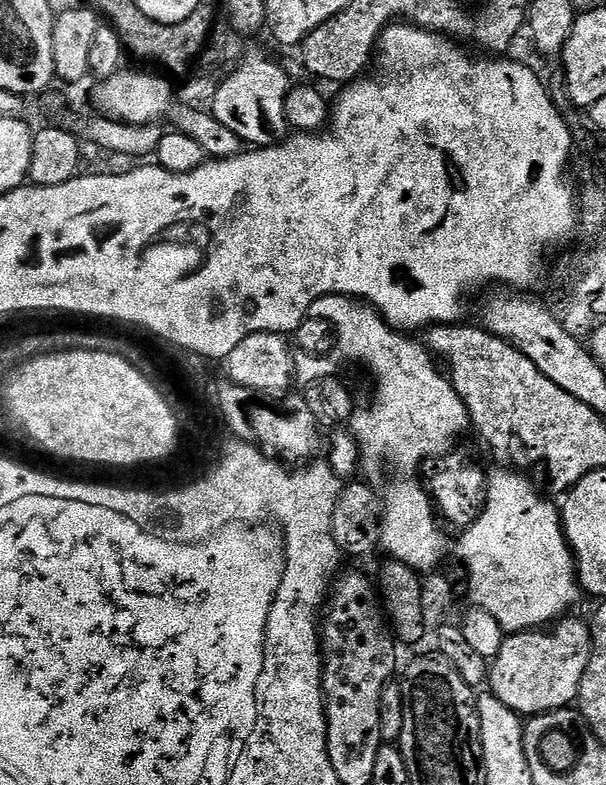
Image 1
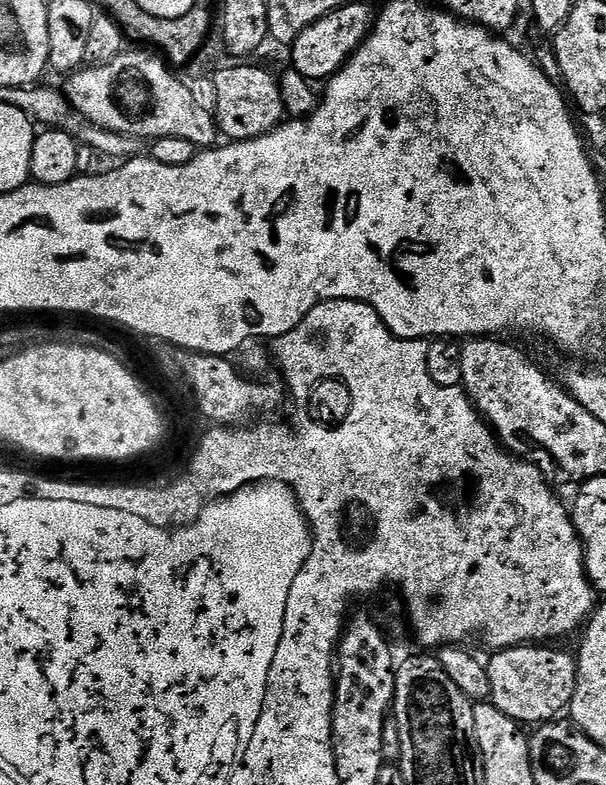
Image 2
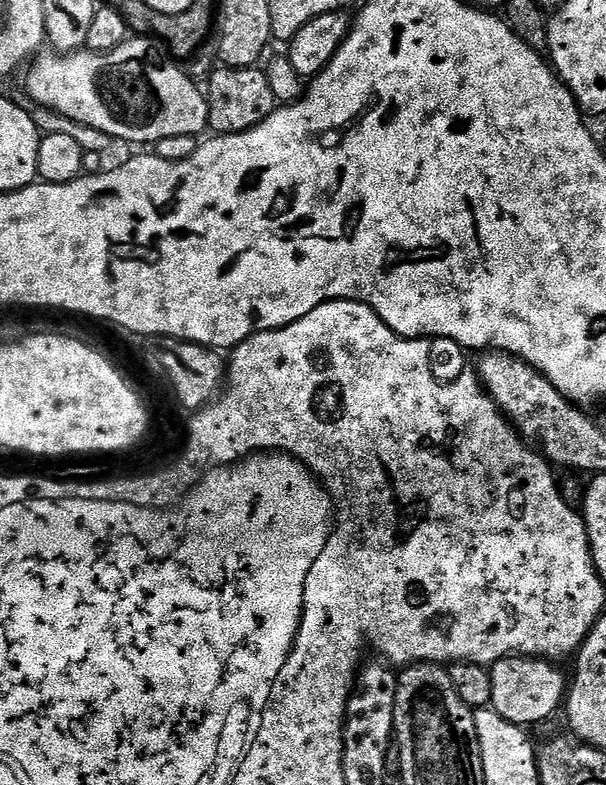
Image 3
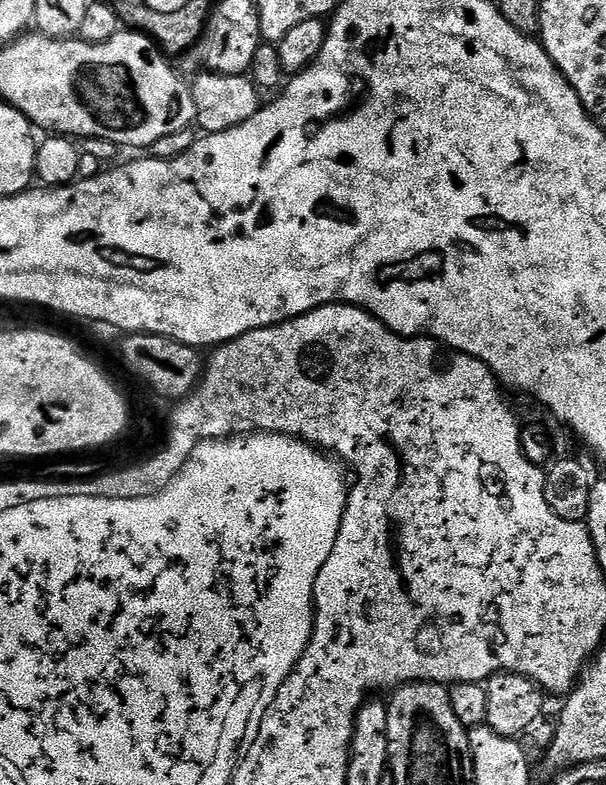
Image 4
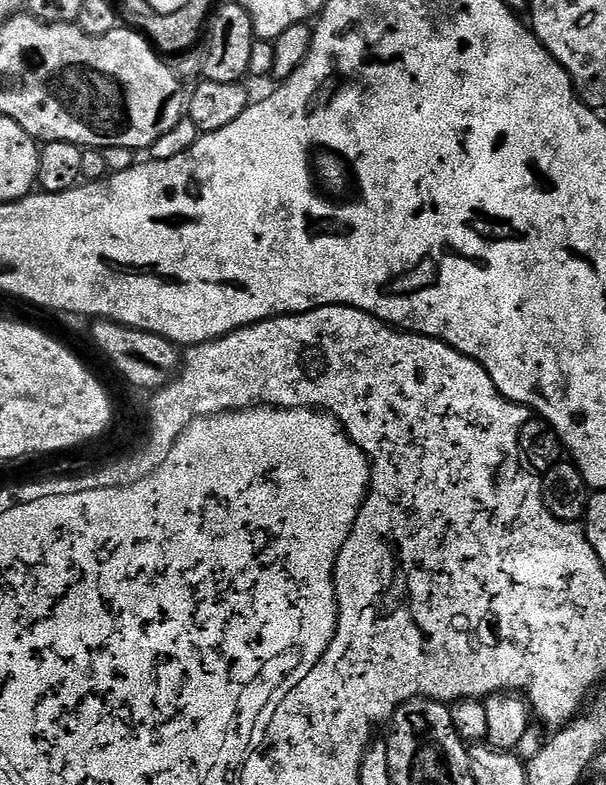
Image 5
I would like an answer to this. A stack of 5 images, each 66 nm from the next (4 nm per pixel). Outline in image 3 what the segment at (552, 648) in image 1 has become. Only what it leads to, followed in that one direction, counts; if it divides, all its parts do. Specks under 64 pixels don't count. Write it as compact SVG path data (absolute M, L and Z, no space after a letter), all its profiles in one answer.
M508 656L491 665L493 711L510 724L529 726L548 720L556 711L561 711L566 700L566 676L559 672L555 663L530 656Z

